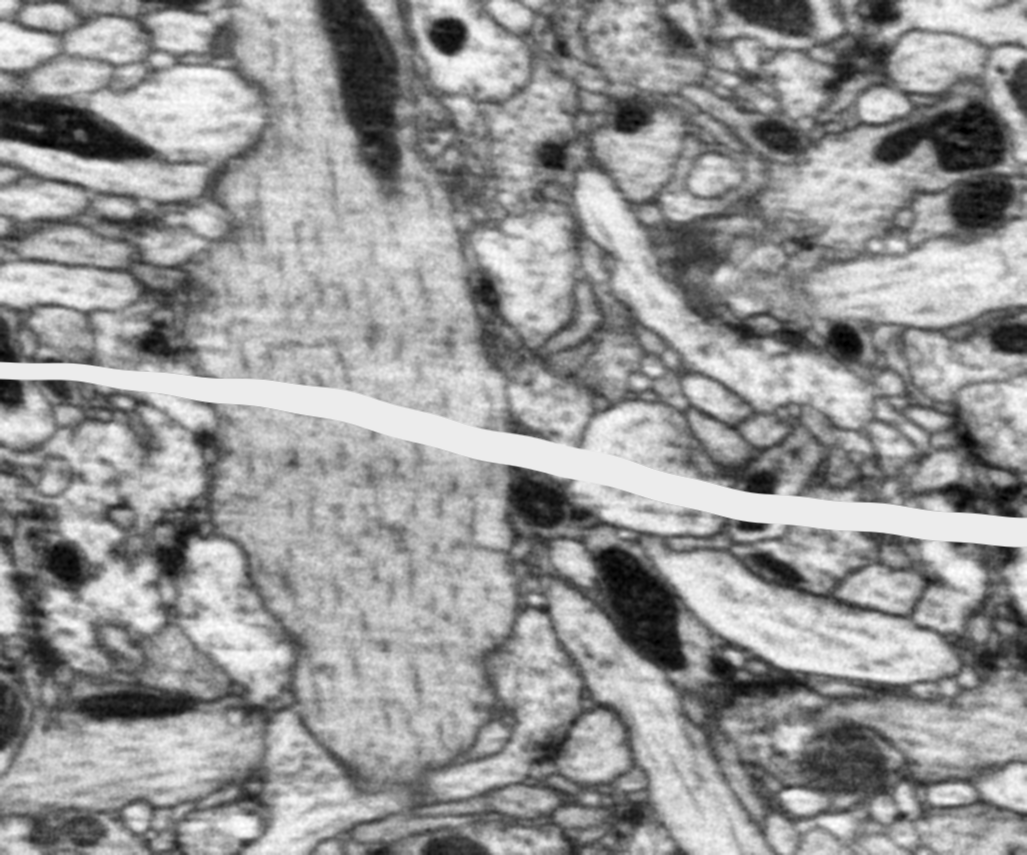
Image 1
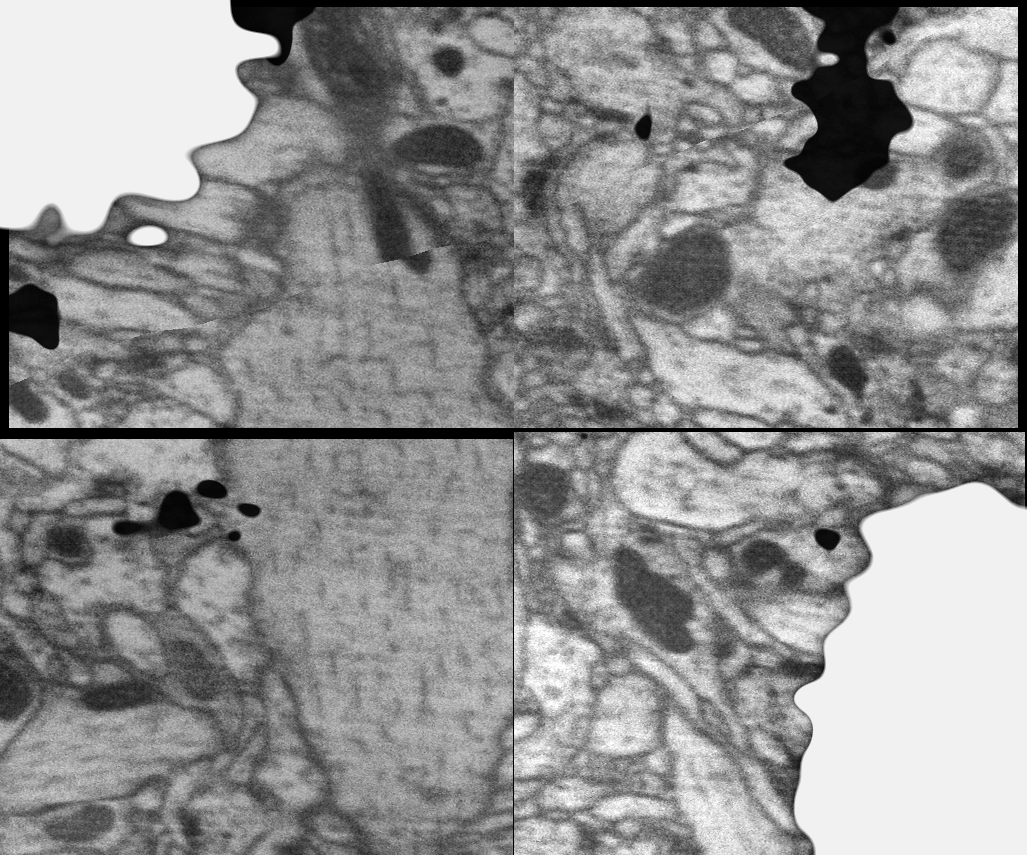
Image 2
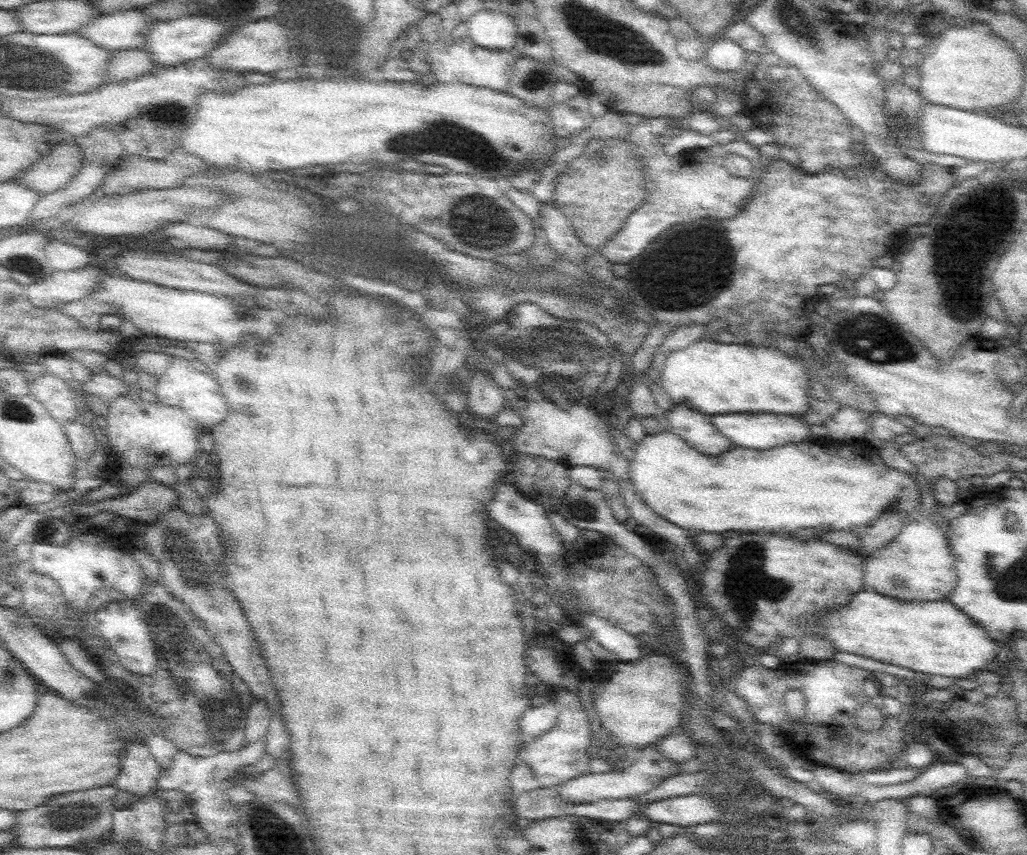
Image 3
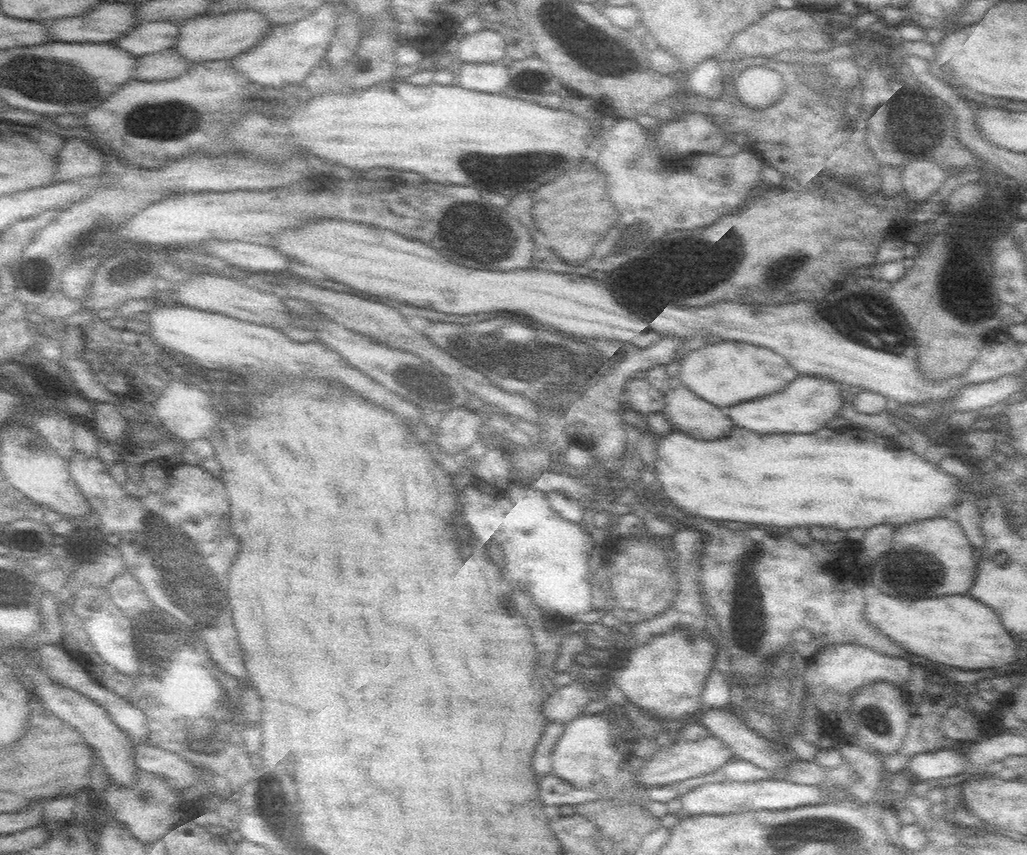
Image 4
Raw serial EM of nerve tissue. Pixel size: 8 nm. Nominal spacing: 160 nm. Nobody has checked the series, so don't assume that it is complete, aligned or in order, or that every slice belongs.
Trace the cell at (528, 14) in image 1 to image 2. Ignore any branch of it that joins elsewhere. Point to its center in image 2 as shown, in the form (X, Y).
(491, 32)

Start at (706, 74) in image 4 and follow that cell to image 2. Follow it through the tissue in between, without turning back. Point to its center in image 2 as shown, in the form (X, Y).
(722, 65)

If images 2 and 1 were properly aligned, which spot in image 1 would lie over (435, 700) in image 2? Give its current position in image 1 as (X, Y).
(427, 697)

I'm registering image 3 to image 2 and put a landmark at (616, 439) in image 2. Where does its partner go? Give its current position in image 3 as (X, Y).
(610, 438)

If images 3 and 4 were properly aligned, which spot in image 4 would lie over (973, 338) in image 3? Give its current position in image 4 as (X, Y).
(982, 329)

